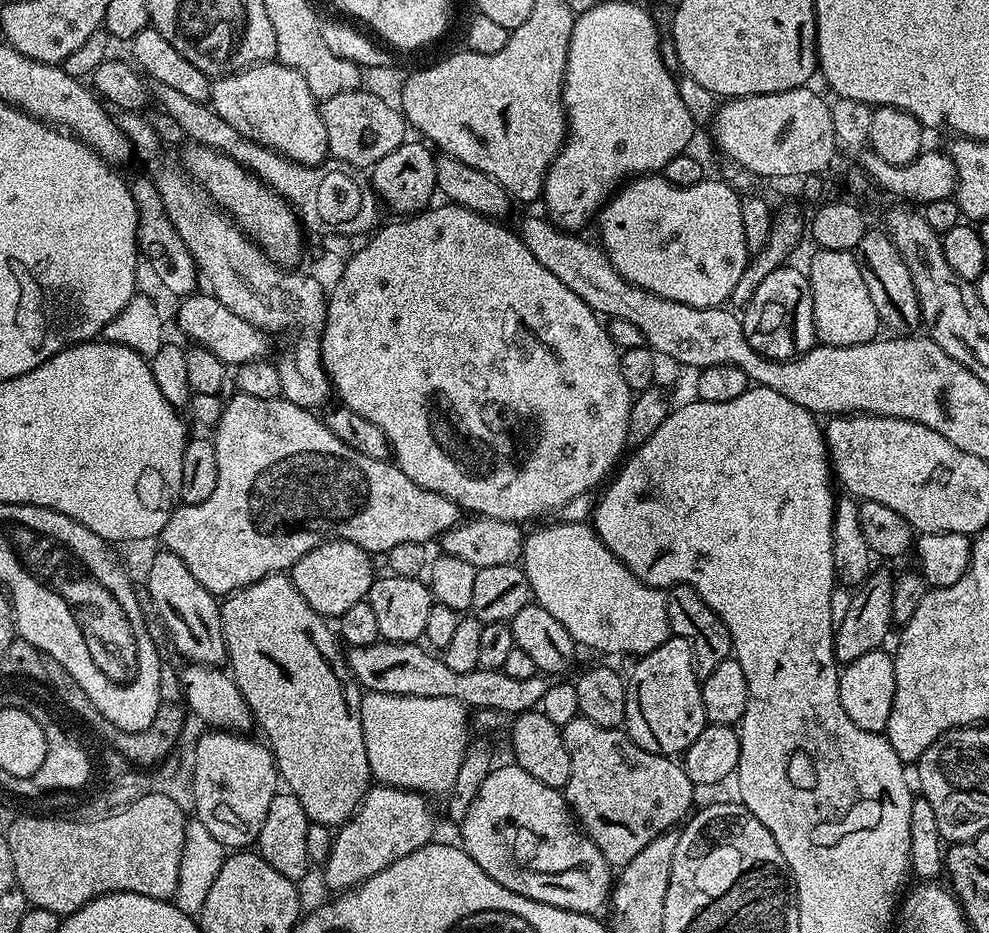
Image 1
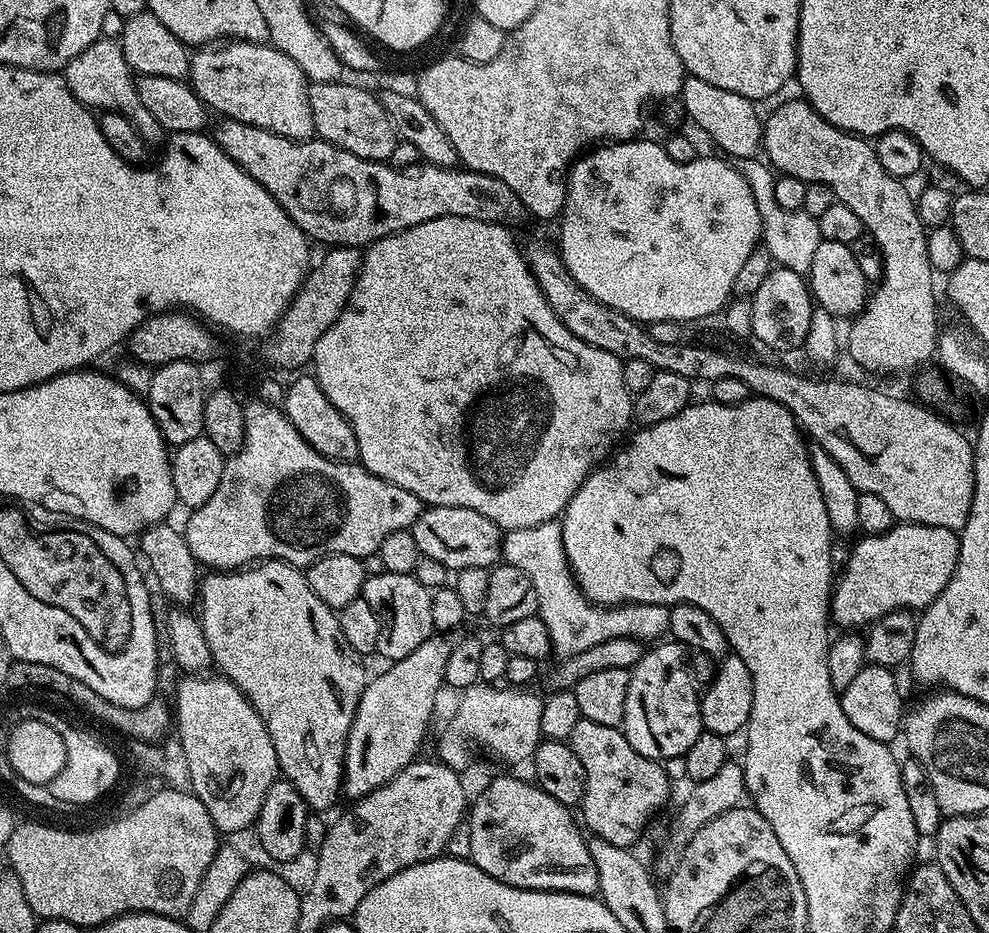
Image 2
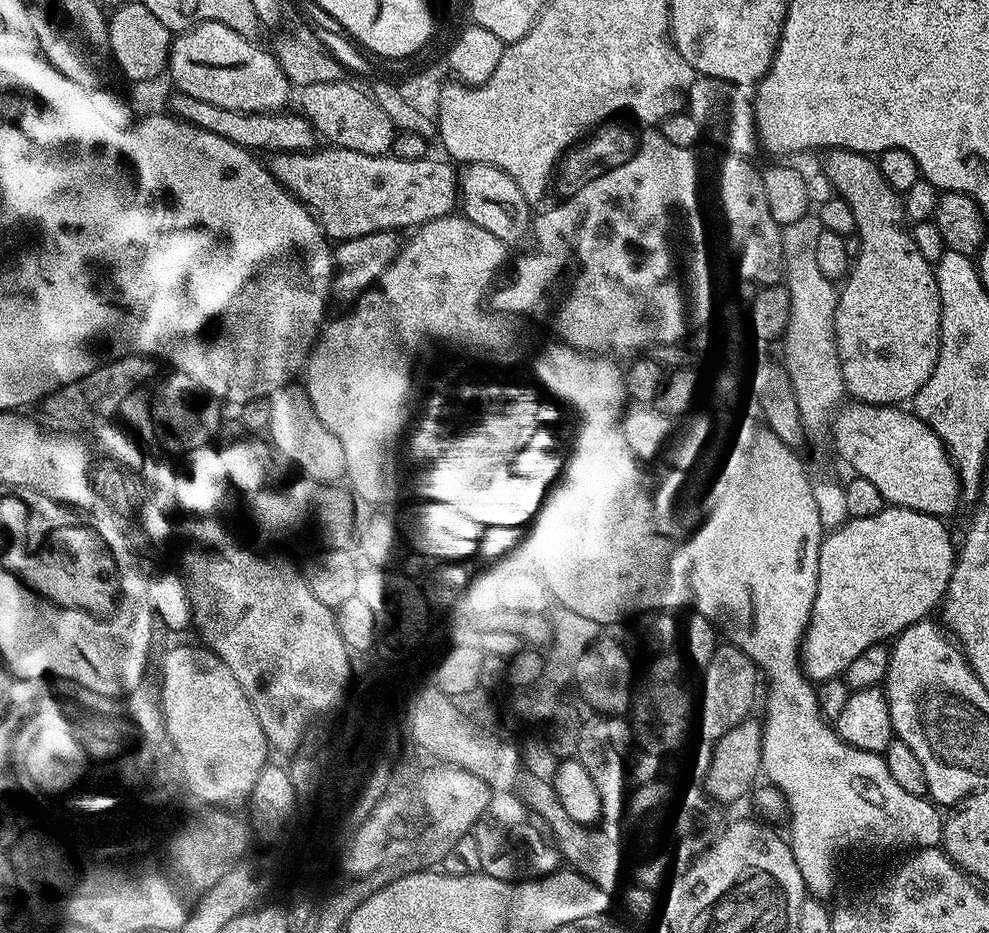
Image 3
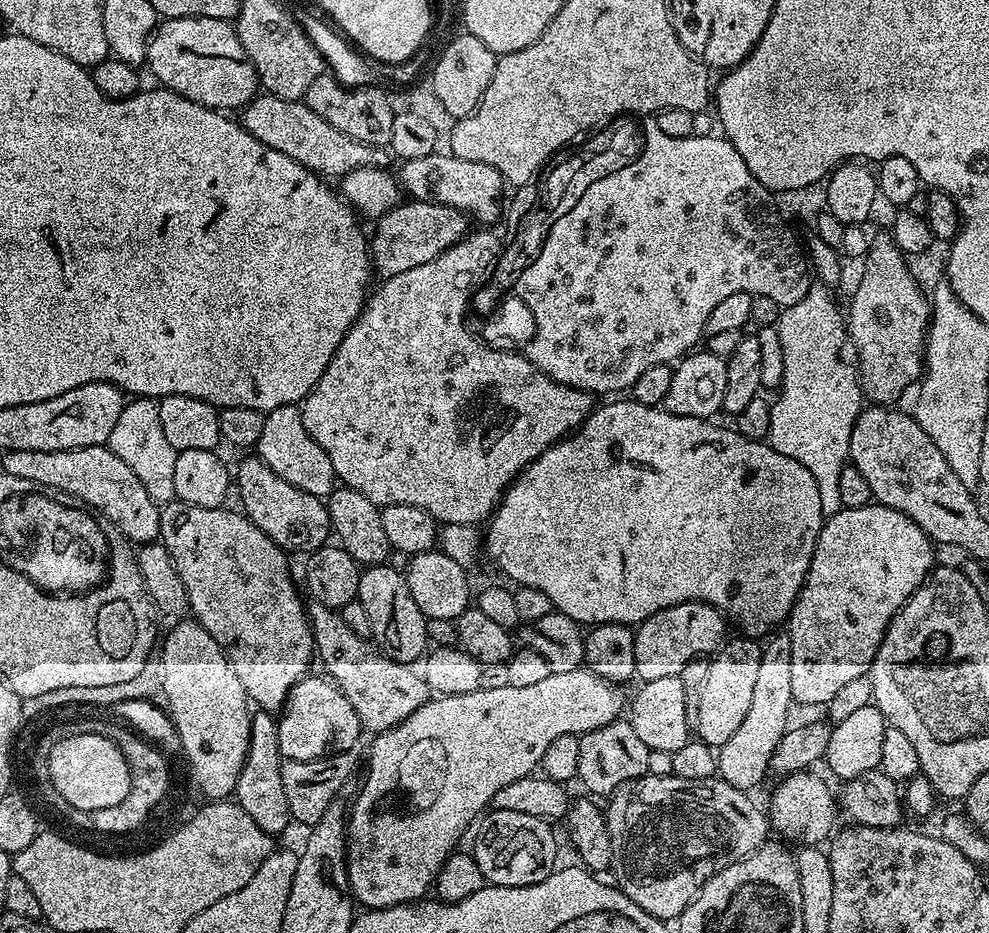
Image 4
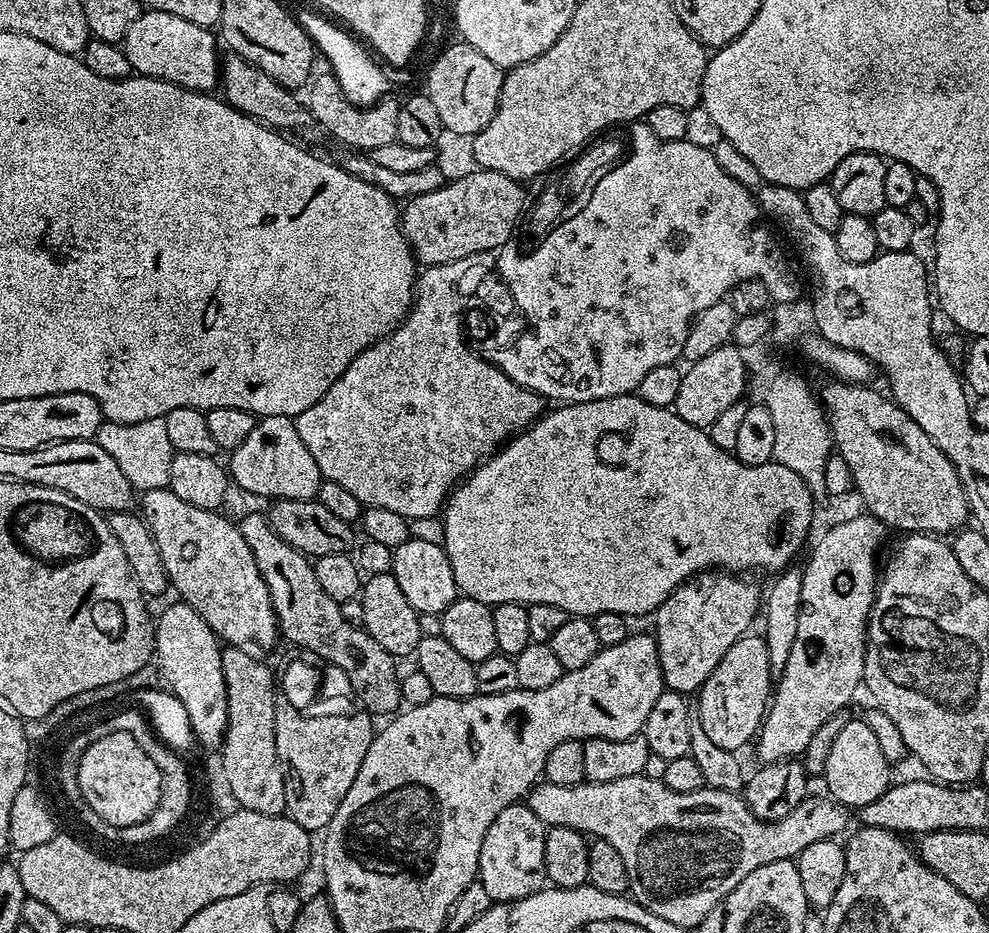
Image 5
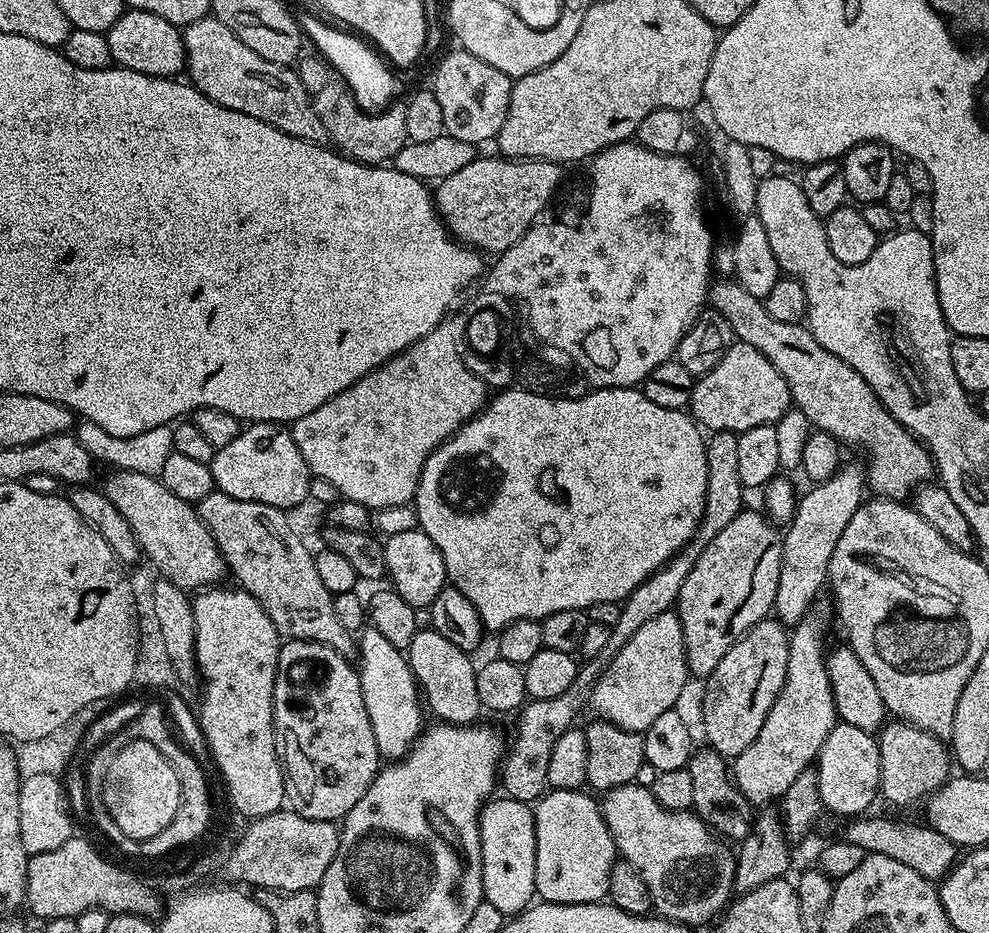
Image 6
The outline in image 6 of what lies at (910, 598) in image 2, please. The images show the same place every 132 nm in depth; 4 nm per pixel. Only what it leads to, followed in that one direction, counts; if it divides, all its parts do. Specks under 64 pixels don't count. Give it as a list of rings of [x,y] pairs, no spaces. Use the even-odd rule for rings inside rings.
[[[815,614],[805,616],[801,624],[791,629],[788,649],[790,658],[784,685],[774,706],[770,706],[770,714],[766,714],[766,722],[762,722],[762,730],[758,730],[758,738],[730,764],[738,790],[742,790],[754,806],[768,806],[771,800],[779,801],[784,792],[790,790],[790,782],[794,782],[802,770],[813,767],[822,742],[826,742],[830,730],[838,722],[828,677],[823,618]]]

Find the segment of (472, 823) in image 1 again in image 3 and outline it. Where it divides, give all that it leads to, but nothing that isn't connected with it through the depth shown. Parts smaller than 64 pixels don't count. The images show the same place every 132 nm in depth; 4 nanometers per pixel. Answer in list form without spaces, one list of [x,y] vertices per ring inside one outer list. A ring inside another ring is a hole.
[[[510,794],[493,795],[490,806],[486,806],[475,826],[474,835],[482,857],[483,875],[499,880],[516,880],[525,873],[551,874],[557,871],[558,853],[550,843],[548,827],[538,814],[518,802],[518,798],[510,798]]]

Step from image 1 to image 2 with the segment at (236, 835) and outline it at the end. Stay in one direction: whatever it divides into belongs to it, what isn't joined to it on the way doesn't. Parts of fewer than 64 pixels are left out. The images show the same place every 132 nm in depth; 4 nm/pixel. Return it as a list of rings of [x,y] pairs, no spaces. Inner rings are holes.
[[[188,674],[179,681],[174,691],[174,724],[177,729],[180,727],[178,739],[189,763],[191,791],[202,802],[202,806],[206,806],[217,829],[224,834],[244,832],[247,828],[249,831],[262,810],[262,802],[266,802],[266,790],[270,790],[270,786],[281,775],[281,770],[274,754],[274,742],[270,742],[270,734],[252,703],[232,681],[220,674],[212,675]]]

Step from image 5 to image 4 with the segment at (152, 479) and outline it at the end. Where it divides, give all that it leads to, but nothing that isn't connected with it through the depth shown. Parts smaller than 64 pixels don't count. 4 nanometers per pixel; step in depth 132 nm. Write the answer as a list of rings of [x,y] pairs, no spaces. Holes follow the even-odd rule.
[[[132,398],[127,401],[118,414],[118,422],[114,422],[114,430],[110,430],[110,438],[106,445],[130,470],[138,482],[146,489],[146,494],[154,498],[154,502],[161,506],[172,503],[176,499],[174,490],[174,462],[176,451],[170,446],[166,434],[162,431],[162,418],[160,417],[160,405],[152,398]]]

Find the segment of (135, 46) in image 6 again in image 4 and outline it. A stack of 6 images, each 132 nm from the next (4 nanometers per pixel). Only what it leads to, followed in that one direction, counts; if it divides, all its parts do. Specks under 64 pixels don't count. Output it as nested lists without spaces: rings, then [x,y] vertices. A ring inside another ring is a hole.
[[[187,16],[157,23],[148,42],[146,68],[152,71],[157,85],[207,108],[240,110],[258,92],[254,66],[242,50],[242,42],[238,42],[235,27],[226,20]]]

